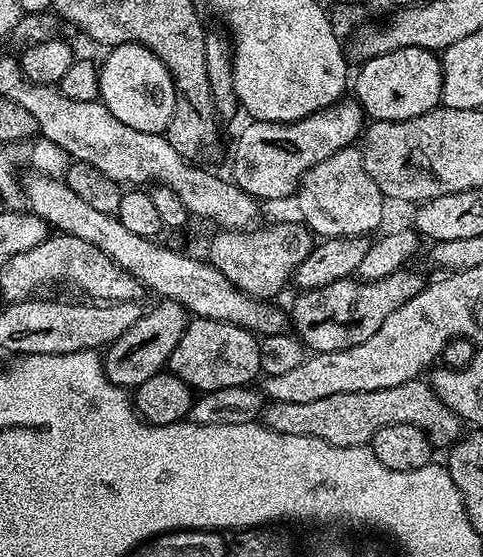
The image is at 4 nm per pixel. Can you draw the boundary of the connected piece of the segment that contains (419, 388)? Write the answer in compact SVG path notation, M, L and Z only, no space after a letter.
M425 378L409 379L404 385L392 385L388 389L372 389L364 393L332 393L332 397L323 397L317 401L279 403L270 401L263 406L261 422L276 433L292 433L296 437L320 437L328 445L337 447L365 447L380 429L388 425L416 425L430 439L435 448L449 449L464 435L464 420L455 411L448 409L444 401L434 392Z

